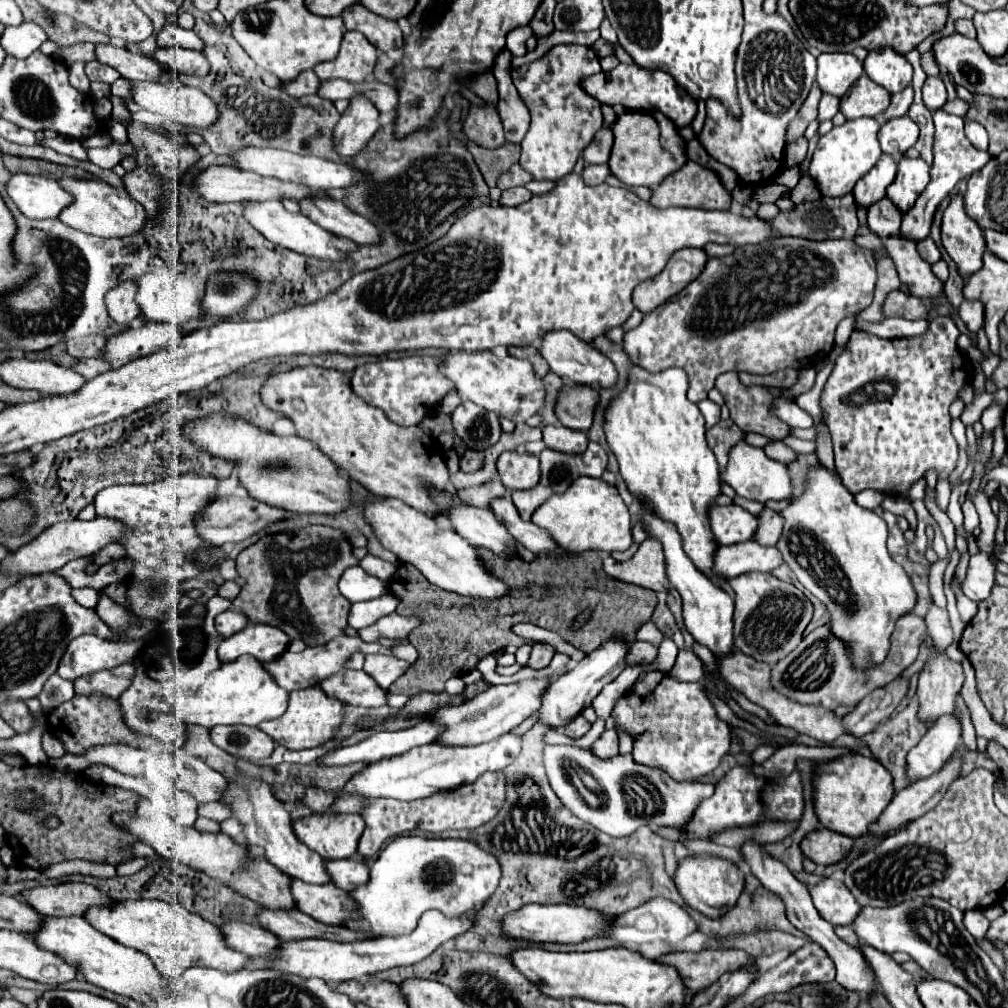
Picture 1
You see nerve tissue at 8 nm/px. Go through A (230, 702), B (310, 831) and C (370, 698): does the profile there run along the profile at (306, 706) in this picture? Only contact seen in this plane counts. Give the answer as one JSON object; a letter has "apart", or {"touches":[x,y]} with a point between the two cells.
{"A":{"touches":[280,715]},"B":"apart","C":{"touches":[331,696]}}

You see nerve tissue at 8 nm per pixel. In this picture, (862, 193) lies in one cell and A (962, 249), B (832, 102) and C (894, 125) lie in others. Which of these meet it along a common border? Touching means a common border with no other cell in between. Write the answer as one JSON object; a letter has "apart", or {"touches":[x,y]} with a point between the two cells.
{"A":"apart","B":"apart","C":{"touches":[890,155]}}

